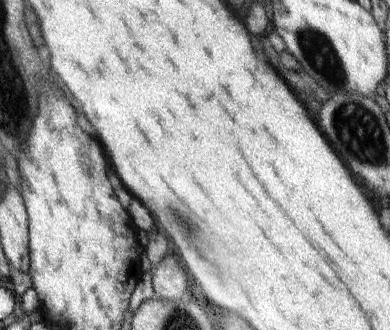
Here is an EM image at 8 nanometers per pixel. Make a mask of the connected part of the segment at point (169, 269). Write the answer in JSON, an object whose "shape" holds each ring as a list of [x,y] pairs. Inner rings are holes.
{"shape":[[[178,252],[166,255],[153,269],[154,297],[165,301],[185,300],[188,297],[188,276],[182,270]]]}

